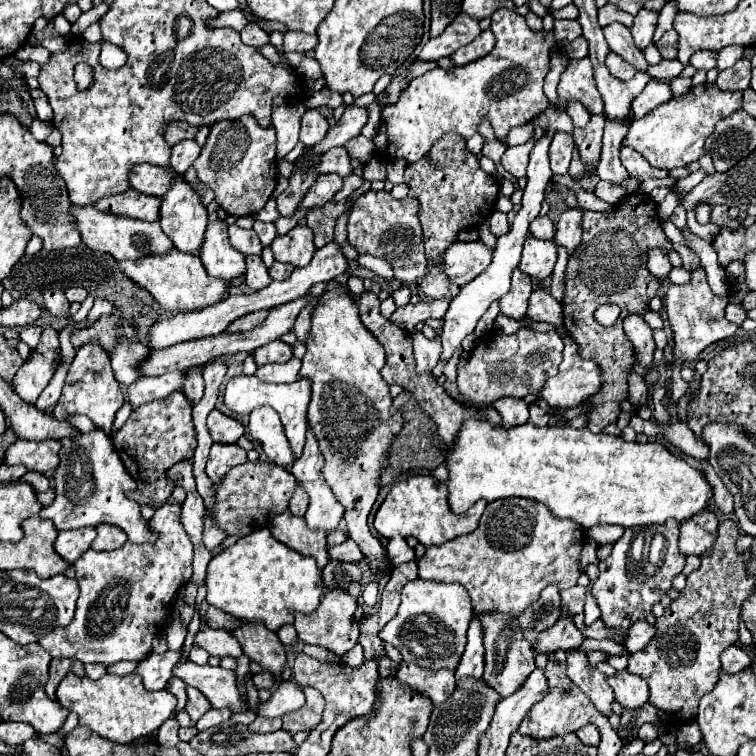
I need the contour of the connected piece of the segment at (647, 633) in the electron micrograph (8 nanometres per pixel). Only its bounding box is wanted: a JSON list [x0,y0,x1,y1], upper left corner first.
[626,620,656,652]

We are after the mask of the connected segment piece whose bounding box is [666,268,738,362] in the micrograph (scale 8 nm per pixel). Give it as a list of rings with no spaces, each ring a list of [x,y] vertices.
[[[698,268],[696,272],[692,272],[692,280],[686,286],[670,286],[668,294],[666,294],[666,314],[674,332],[674,360],[696,360],[698,354],[722,340],[722,338],[730,338],[736,332],[736,324],[728,322],[724,318],[724,308],[728,304],[728,296],[716,296],[712,294],[708,282],[706,282],[706,274],[702,268]]]

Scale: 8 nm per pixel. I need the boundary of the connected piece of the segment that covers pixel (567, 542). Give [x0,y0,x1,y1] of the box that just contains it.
[418,498,586,616]

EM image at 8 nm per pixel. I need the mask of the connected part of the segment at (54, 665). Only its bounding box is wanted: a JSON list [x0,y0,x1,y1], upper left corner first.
[44,658,84,700]

